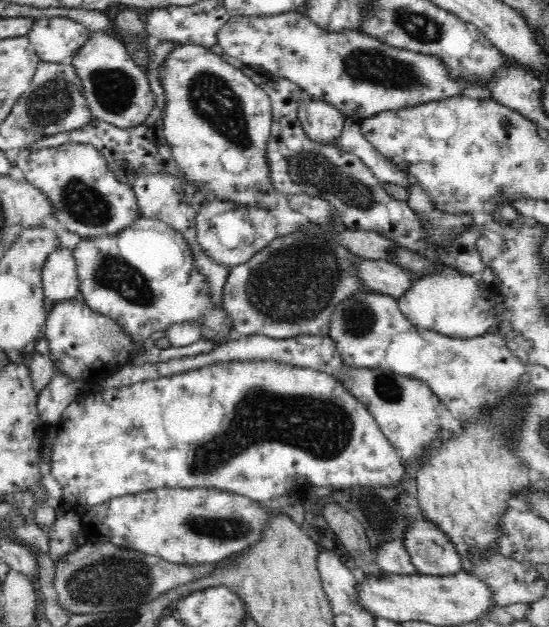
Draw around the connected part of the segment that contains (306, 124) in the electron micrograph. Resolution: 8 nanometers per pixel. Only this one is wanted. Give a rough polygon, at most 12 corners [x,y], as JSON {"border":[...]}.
{"border":[[303,90],[297,114],[315,143],[341,136],[345,115]]}

